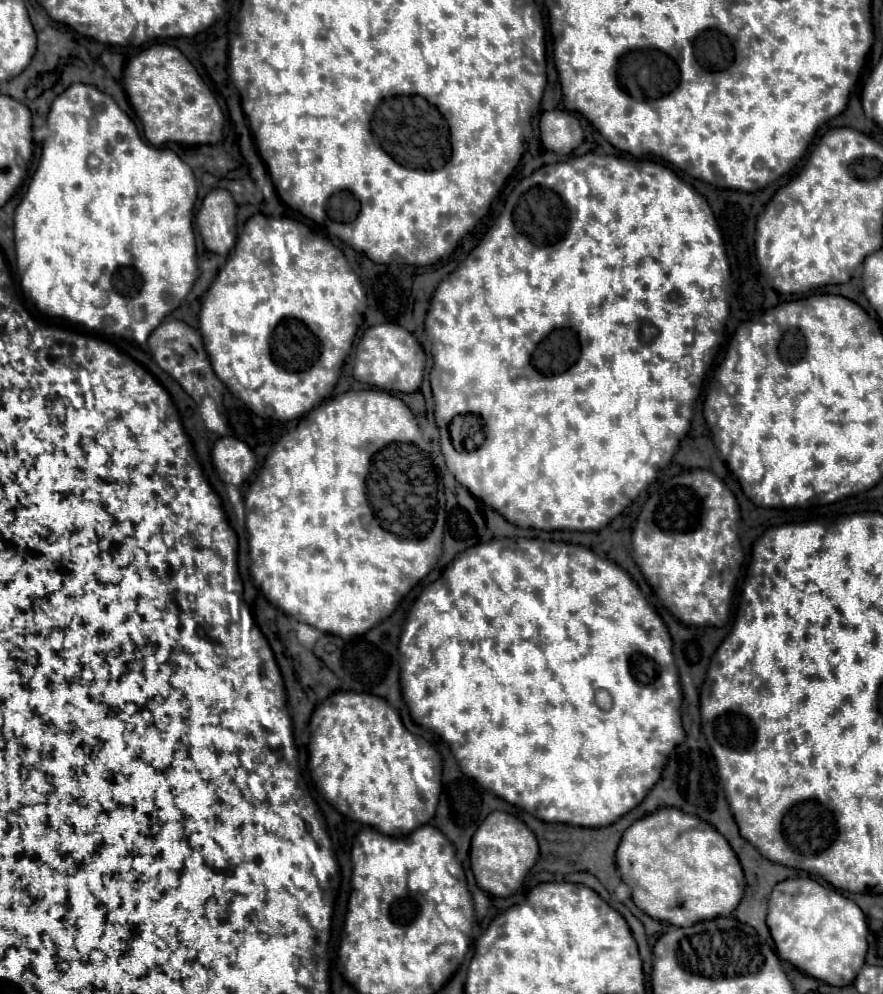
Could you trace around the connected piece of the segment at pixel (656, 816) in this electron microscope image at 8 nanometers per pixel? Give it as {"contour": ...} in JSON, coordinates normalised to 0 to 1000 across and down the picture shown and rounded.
{"contour":[[[750,812],[718,826],[704,840],[698,872],[713,892],[725,916],[763,933],[829,921],[836,912],[845,884],[824,846],[800,826],[766,812]]]}

